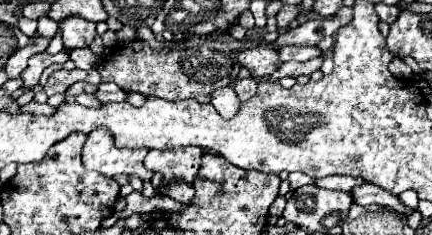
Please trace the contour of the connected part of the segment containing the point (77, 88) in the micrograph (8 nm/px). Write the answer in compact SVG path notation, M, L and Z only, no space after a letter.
M74 83L68 87L66 91L66 99L74 99L76 95L82 95L82 93L96 93L96 85L90 85L90 83Z

